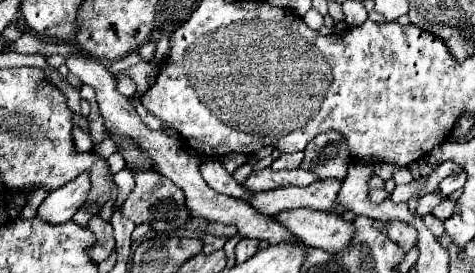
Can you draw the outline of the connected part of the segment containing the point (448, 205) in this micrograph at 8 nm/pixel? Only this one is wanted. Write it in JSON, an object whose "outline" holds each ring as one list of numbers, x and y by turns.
{"outline":[[441,200,441,204,437,204,437,206,433,208,433,214,435,214,439,220,447,220,453,212,455,212,455,202,453,202,453,200]]}

